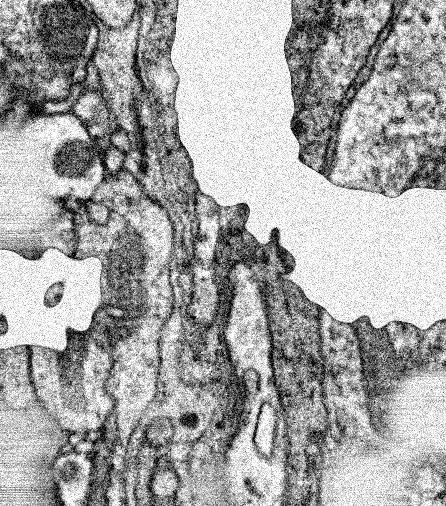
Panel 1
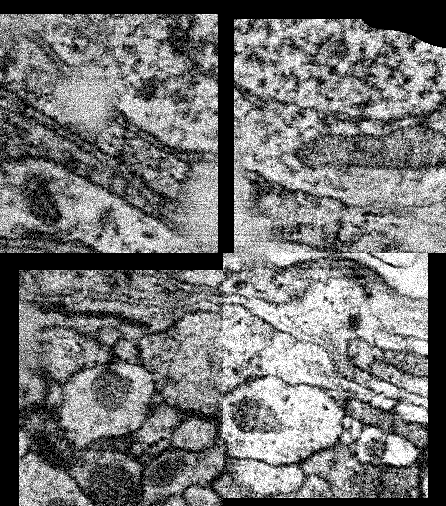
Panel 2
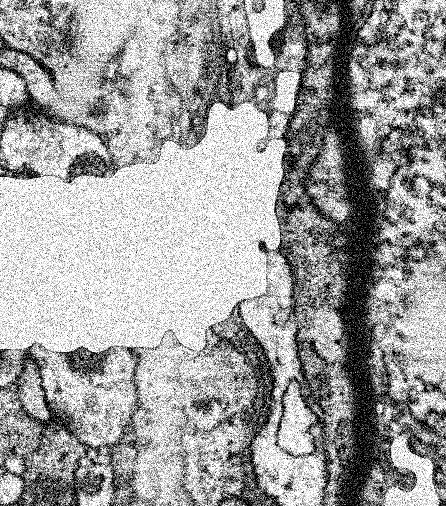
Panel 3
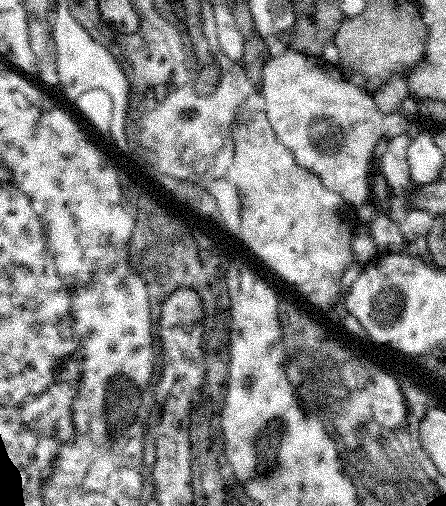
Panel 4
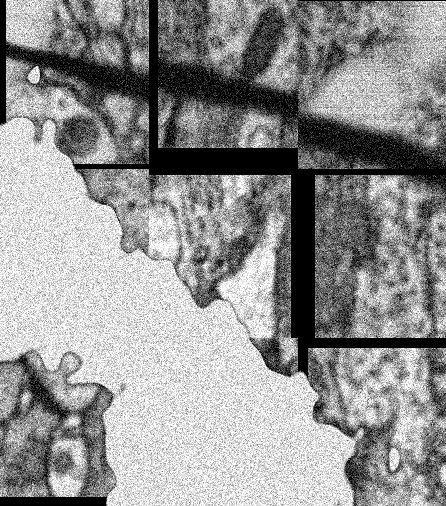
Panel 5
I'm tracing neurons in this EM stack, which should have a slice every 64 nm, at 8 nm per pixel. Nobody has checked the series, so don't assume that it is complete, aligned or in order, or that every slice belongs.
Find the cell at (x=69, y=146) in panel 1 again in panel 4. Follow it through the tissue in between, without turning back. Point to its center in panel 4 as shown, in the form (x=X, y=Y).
(x=399, y=301)

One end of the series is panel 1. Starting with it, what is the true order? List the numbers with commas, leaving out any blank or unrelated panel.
1, 2, 3, 4, 5

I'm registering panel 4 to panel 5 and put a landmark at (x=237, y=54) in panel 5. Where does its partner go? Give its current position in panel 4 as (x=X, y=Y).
(x=287, y=440)

